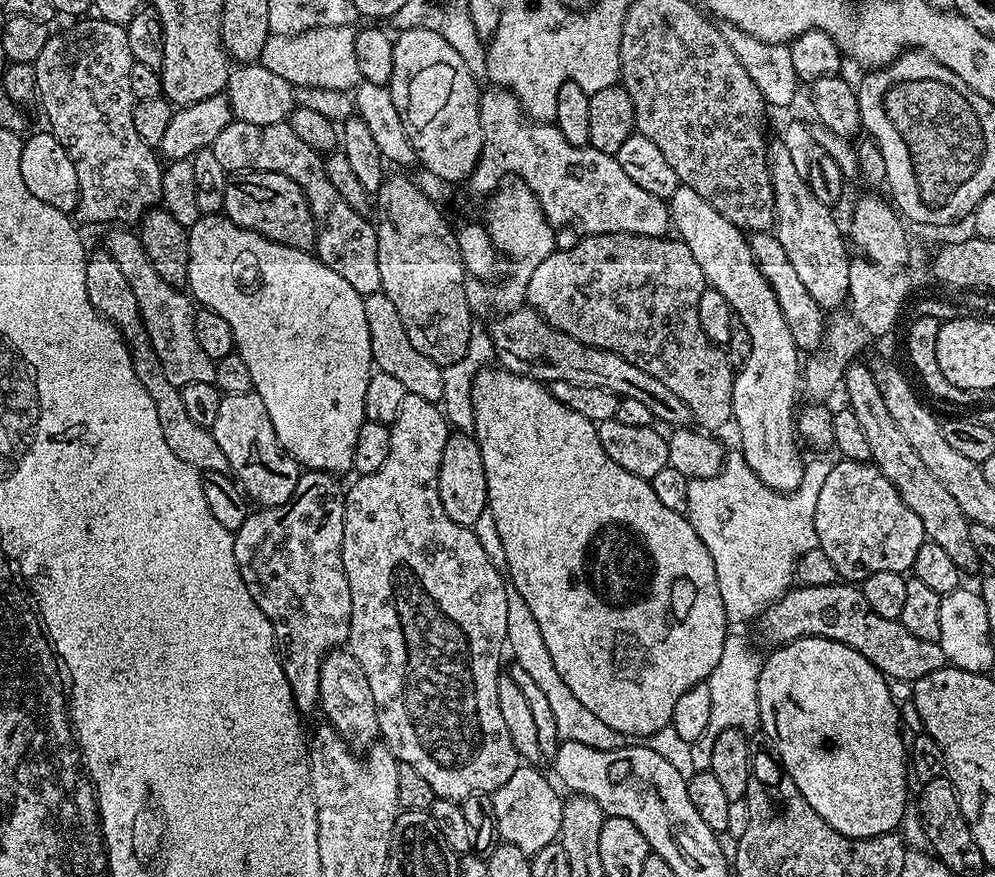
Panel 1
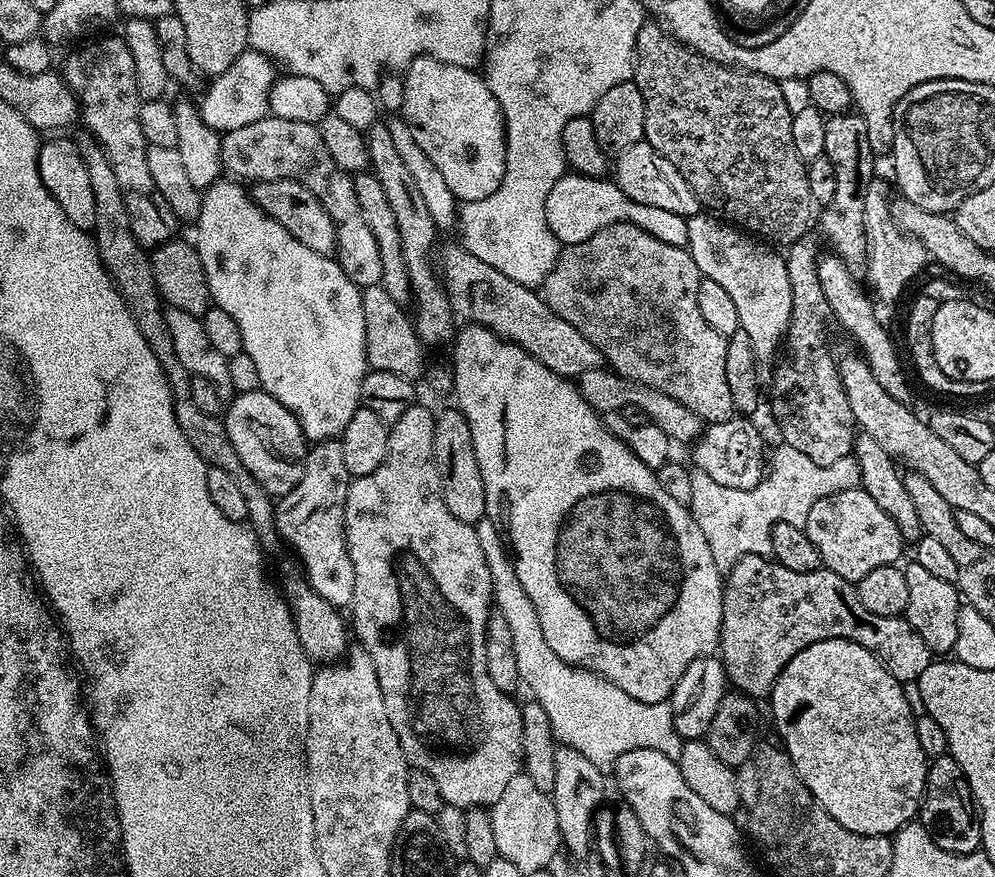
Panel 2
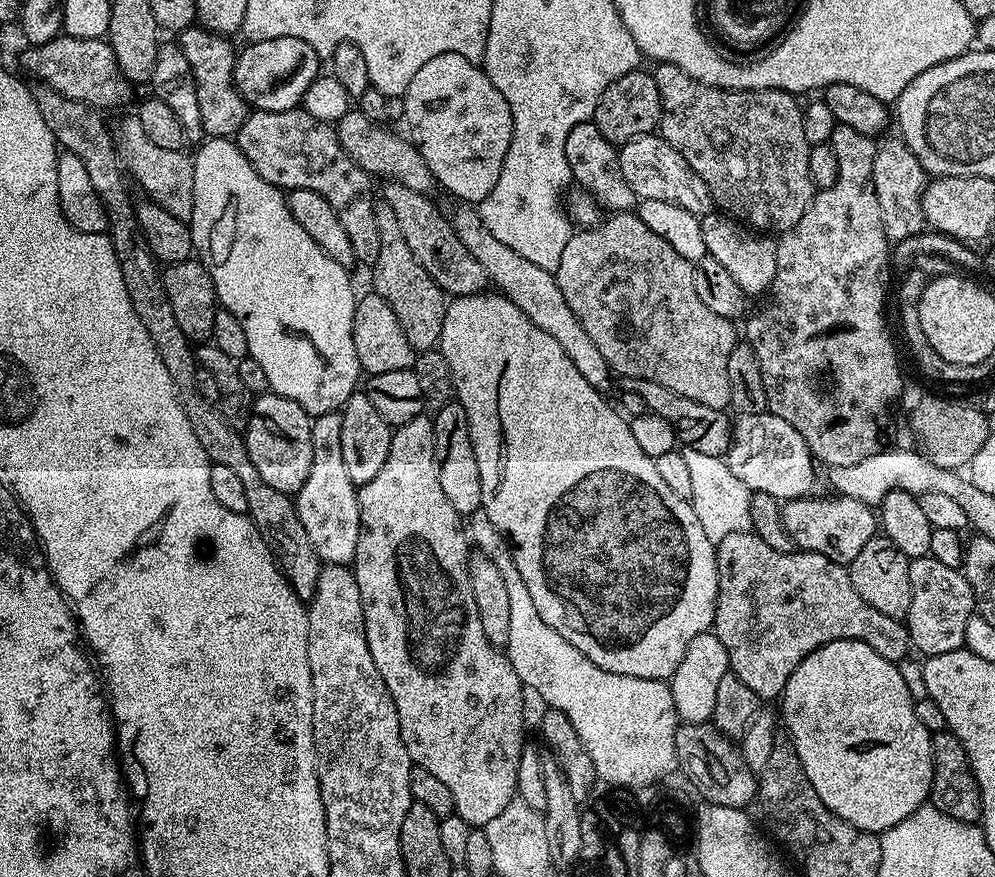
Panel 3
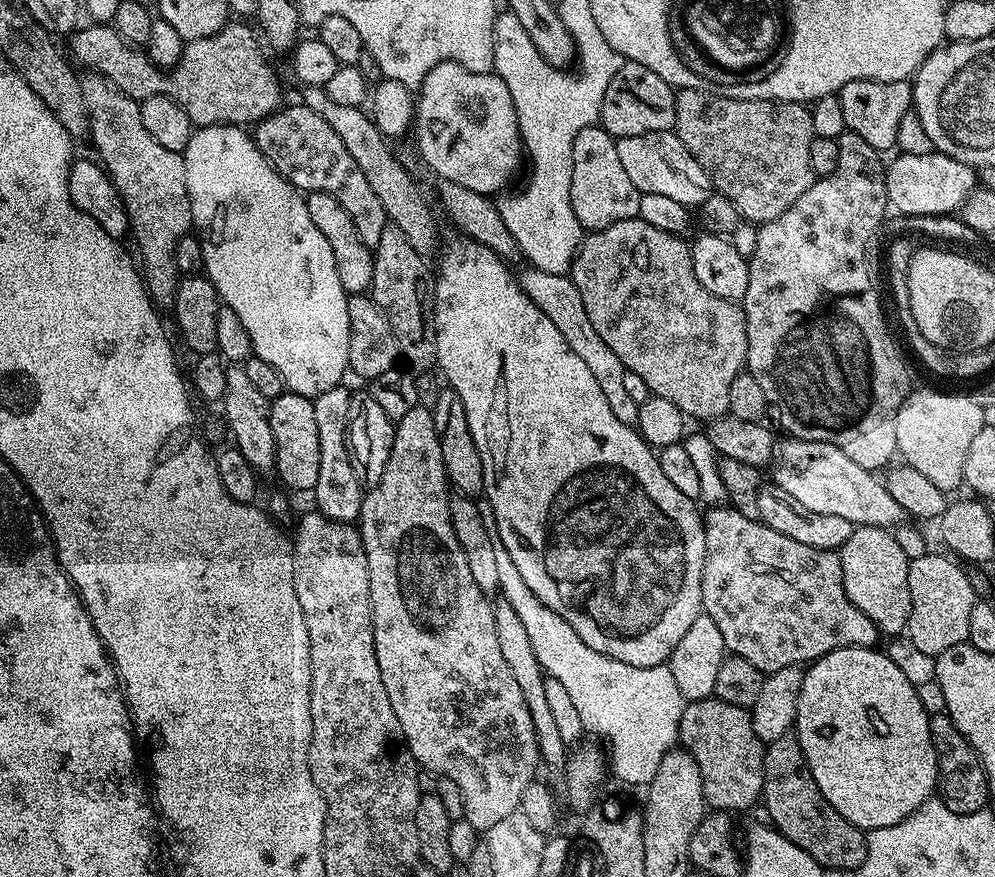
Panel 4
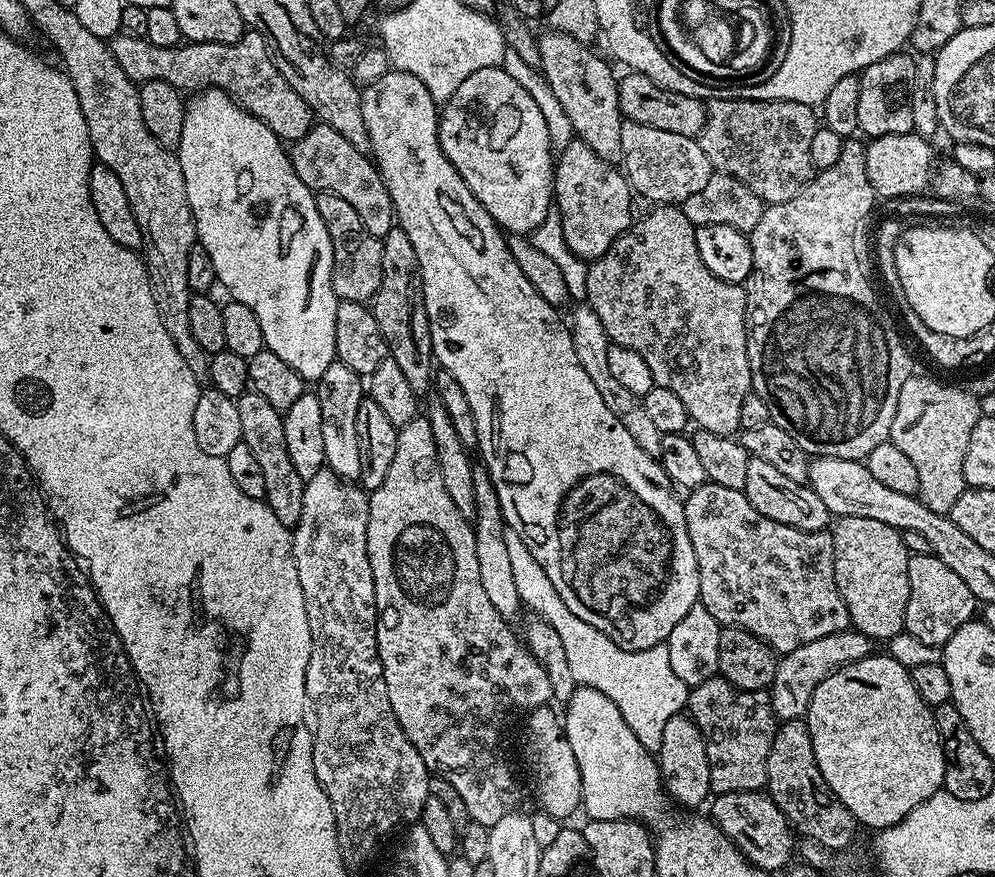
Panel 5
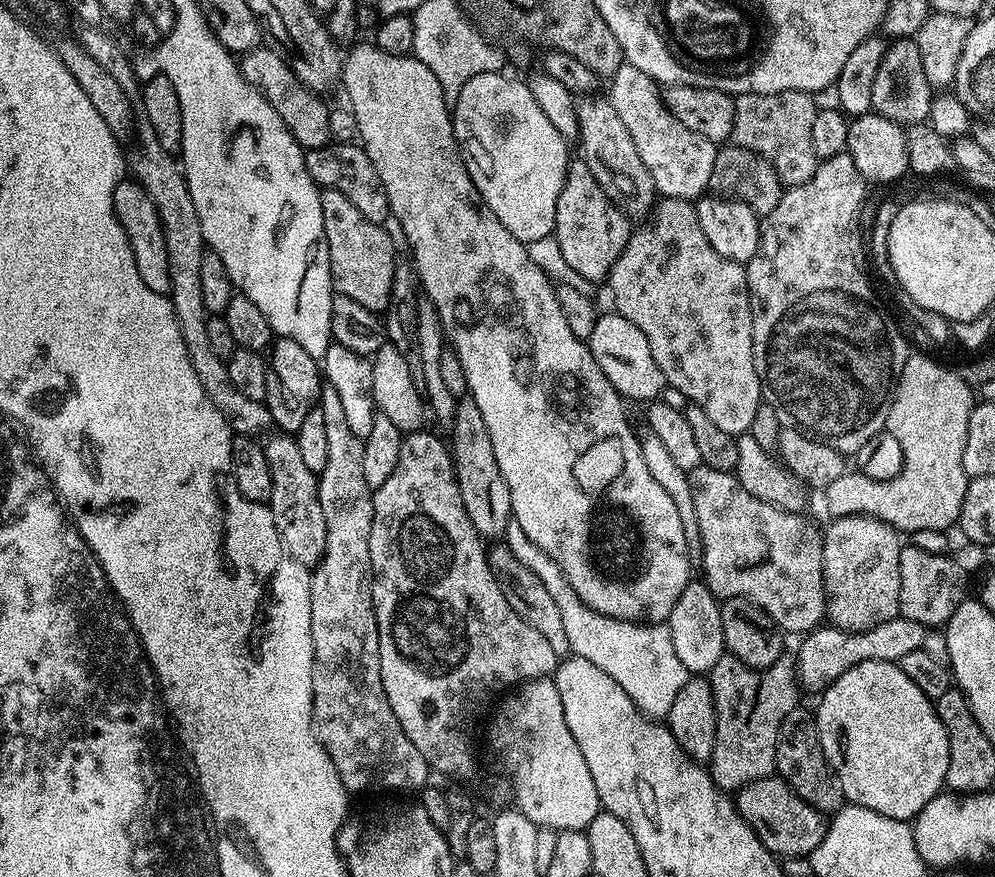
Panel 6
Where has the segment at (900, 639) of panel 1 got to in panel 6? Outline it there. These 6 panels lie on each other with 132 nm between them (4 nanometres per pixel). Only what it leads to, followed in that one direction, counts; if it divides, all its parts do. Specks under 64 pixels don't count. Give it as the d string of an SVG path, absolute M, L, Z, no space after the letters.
M701 464L688 473L688 481L694 494L694 514L698 514L698 530L704 551L702 579L716 599L723 602L730 598L746 598L754 602L754 606L761 608L785 634L807 634L813 628L821 627L826 616L821 529L816 529L807 520L807 515L787 512L778 506L770 506L770 502L762 502L762 498L754 498L754 494L750 494L733 473L710 470L710 466Z

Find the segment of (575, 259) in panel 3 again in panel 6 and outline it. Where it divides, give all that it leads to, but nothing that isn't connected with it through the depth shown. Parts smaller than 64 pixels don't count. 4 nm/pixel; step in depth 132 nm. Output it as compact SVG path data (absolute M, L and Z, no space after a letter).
M665 196L655 205L648 222L645 228L637 227L633 231L622 254L618 254L618 262L608 271L606 287L612 291L615 311L622 318L630 318L646 334L650 354L654 354L654 362L658 362L667 387L682 390L726 434L745 435L762 403L758 370L754 370L752 300L748 296L745 265L722 258L710 246L698 223L693 201Z

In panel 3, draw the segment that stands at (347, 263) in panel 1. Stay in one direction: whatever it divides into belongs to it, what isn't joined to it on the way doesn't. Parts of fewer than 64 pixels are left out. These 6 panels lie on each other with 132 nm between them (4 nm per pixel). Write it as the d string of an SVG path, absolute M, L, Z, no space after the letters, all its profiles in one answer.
M303 107L281 112L249 111L246 122L236 131L236 145L246 154L246 162L281 190L301 188L322 194L338 214L338 218L354 246L357 261L371 266L378 258L378 226L374 219L373 177L358 166L342 150L333 125L314 118Z

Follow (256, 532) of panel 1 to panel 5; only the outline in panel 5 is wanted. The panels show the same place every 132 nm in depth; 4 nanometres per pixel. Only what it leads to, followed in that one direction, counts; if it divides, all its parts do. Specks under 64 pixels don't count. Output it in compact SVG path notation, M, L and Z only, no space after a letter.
M333 362L326 366L322 378L315 381L314 391L322 406L322 439L326 445L325 465L342 480L359 481L362 470L358 442L358 406L366 398L365 381L350 366Z

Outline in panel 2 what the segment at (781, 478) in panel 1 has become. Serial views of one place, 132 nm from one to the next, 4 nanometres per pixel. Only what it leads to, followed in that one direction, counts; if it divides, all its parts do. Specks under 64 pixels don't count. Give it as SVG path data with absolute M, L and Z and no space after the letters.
M697 214L687 217L687 222L687 250L694 258L701 277L718 282L718 286L724 287L726 294L730 294L734 307L738 309L740 328L750 334L758 360L766 362L779 348L781 351L792 317L787 259L781 253L779 256L775 247L745 234L719 215Z

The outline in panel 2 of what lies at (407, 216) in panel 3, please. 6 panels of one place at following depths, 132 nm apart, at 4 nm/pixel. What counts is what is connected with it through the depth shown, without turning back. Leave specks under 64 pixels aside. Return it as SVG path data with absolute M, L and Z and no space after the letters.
M453 242L449 248L441 250L440 262L438 258L438 276L442 281L442 287L448 296L453 313L461 321L464 319L464 322L480 324L483 328L488 328L495 336L501 336L509 344L517 344L519 348L526 350L534 358L538 358L538 362L542 362L542 366L554 370L554 374L578 378L582 374L586 374L586 370L594 370L604 364L604 356L598 350L598 346L594 346L594 342L590 342L590 338L578 334L578 330L574 330L574 326L570 326L570 322L558 318L558 314L554 314L554 310L550 310L550 306L536 288L527 288L525 284L519 284L506 278L506 274L502 274L502 270L494 270L494 266L482 262L482 258L474 258L474 254L467 252L459 243Z

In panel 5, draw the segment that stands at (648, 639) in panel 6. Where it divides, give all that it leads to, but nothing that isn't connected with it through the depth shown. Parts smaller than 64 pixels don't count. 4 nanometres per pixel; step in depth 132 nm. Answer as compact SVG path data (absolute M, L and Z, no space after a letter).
M505 527L504 538L506 551L510 557L510 566L514 573L514 582L518 585L521 605L524 605L529 613L545 620L558 634L558 638L562 638L562 647L566 649L566 662L570 662L570 671L573 672L577 685L602 690L602 694L606 694L606 698L610 698L610 702L614 702L614 706L622 710L622 718L626 718L626 726L634 730L638 742L642 742L642 746L649 752L659 753L662 730L666 730L666 722L670 722L670 718L679 716L685 711L690 691L689 684L682 682L682 678L678 678L678 674L674 674L674 669L670 666L670 650L667 643L650 646L650 650L634 650L633 652L622 650L622 646L606 638L602 630L594 630L590 622L582 622L582 618L578 618L578 614L574 614L574 610L570 610L570 606L562 602L562 594L558 594L558 590L554 590L554 582L546 578L546 570L542 570L542 566L534 562L534 554L526 550L522 538L518 538L518 534L514 534L512 528Z

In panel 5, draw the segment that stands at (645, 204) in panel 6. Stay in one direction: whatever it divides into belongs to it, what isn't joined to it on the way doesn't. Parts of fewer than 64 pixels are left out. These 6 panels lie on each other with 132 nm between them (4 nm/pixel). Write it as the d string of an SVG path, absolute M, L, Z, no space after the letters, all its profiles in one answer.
M544 30L539 33L536 45L541 55L539 71L550 90L554 90L554 98L562 102L573 133L586 142L594 154L609 162L615 161L620 155L624 125L618 106L617 73L612 73L611 66L595 52L595 47L570 38L570 34Z

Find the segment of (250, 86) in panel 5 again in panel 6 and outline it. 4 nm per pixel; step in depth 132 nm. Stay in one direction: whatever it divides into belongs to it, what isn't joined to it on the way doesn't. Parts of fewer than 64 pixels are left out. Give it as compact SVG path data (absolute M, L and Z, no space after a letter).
M257 46L239 57L240 72L244 80L250 82L264 95L266 102L278 110L278 118L286 122L290 134L300 143L301 148L321 148L333 139L332 120L328 117L328 108L317 93L311 92L292 72L287 60L271 46Z

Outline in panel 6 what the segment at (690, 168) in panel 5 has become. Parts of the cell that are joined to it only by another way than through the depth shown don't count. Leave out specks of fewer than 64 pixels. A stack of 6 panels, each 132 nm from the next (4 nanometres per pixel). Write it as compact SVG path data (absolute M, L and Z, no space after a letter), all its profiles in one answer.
M624 62L610 78L612 92L610 99L618 118L634 138L634 147L642 157L646 170L650 170L650 178L654 178L654 186L661 197L682 198L695 201L709 191L710 170L714 170L714 158L718 148L702 134L694 134L664 104L664 97L656 81L650 79L638 66Z

